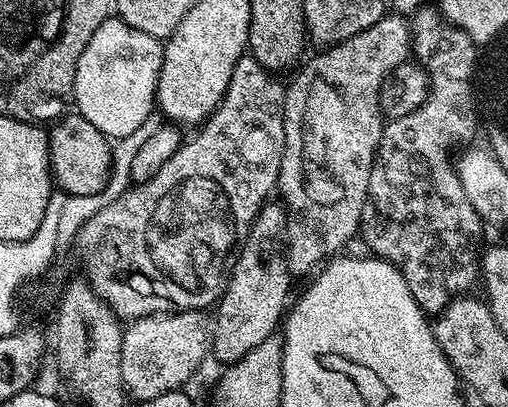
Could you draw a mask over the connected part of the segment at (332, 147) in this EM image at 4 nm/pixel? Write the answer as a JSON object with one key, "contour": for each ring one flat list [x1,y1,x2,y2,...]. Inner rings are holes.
{"contour":[[410,25,405,28,403,36,375,34,375,44,359,44,359,40,361,31,332,45,326,51,328,54,319,54,311,59,308,57,302,63,303,71,292,80,291,86,289,82,283,95,285,148,277,194,289,207,289,221,285,226,285,257,288,270,295,276,305,273,325,254,338,255,342,251,339,249,351,237,354,239,358,235,359,221,367,203,371,165,375,163,375,149,379,146,385,125,379,107,379,93,393,68,408,61,413,50,413,30]]}

